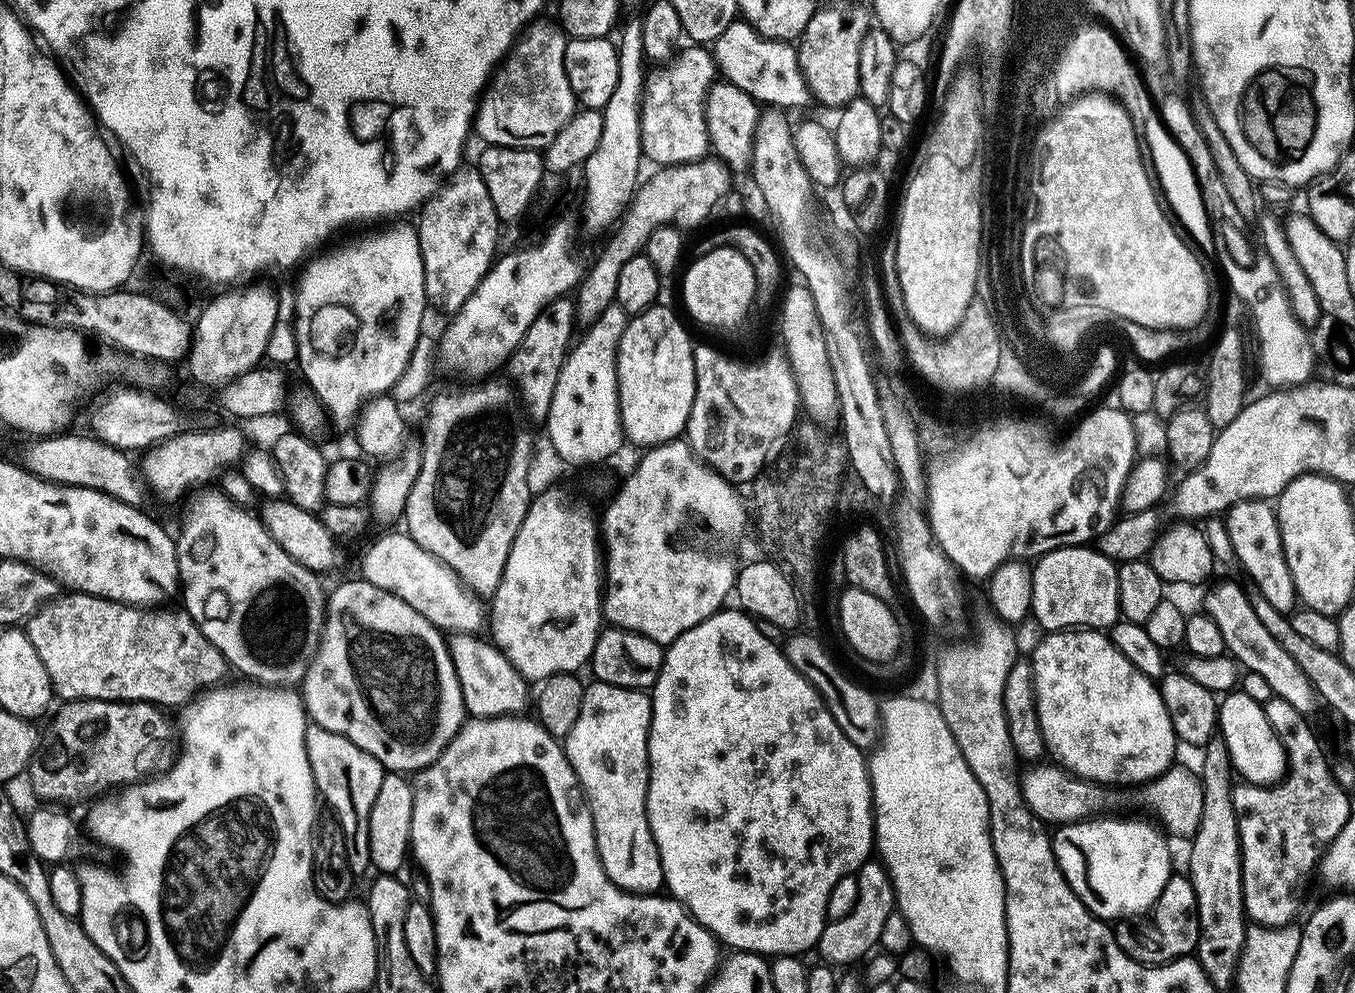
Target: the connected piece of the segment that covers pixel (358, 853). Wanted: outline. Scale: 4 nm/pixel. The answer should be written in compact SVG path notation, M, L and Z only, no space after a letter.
M309 723L304 741L317 793L322 797L323 803L325 800L332 807L331 815L342 826L348 866L356 874L369 871L372 862L370 806L374 806L374 798L378 794L378 786L382 786L386 769L370 753L354 746L354 742L350 742L342 734L320 728L314 723Z

